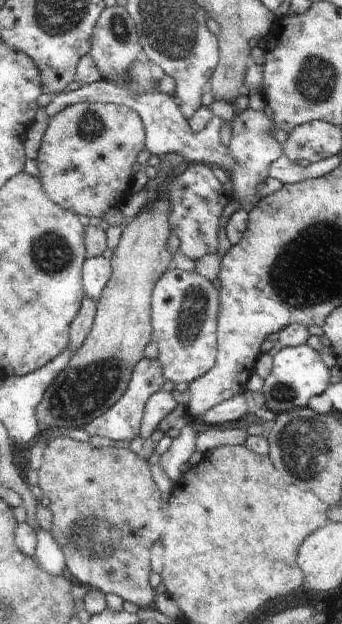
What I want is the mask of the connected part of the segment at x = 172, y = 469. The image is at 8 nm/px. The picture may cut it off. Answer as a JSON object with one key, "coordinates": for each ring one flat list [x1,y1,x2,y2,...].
{"coordinates":[[193,421,185,424,182,435,174,441,171,449,168,449,160,458,158,464,174,482,181,479,181,467,189,461,189,455,194,449,194,437,200,427]]}

